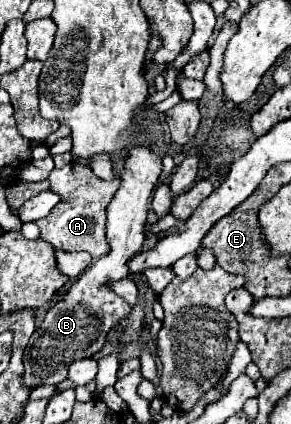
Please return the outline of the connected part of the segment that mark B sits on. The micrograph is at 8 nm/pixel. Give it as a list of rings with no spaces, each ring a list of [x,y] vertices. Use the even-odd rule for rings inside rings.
[[[130,150],[122,170],[122,184],[112,202],[108,204],[106,238],[110,244],[110,254],[106,254],[80,274],[80,278],[68,288],[64,298],[46,312],[40,328],[30,336],[28,346],[24,350],[22,380],[26,388],[32,390],[44,382],[58,384],[66,380],[68,366],[74,360],[90,358],[96,352],[100,352],[110,328],[114,328],[120,318],[126,318],[130,314],[130,304],[124,302],[116,292],[112,292],[110,282],[128,276],[128,260],[136,256],[136,252],[140,252],[144,246],[148,200],[158,184],[160,170],[162,160],[154,156],[150,150]]]

